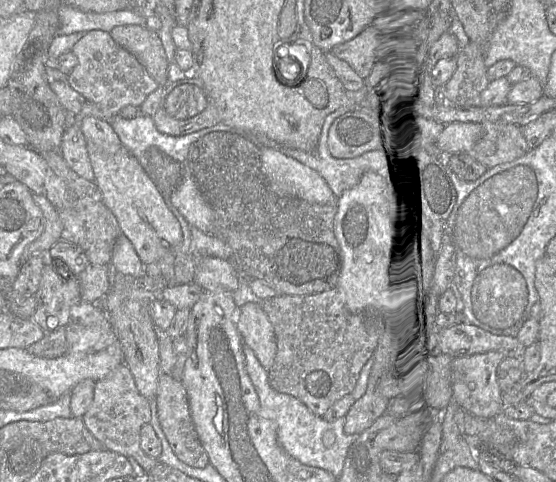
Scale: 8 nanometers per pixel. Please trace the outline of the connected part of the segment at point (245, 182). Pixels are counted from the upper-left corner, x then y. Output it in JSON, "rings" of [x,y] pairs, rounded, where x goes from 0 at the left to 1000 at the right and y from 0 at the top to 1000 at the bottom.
{"rings":[[[432,272],[367,280],[344,301],[333,340],[385,444],[385,463],[372,481],[415,515],[421,544],[444,579],[469,579],[500,610],[514,612],[568,610],[606,593],[613,564],[612,510],[601,483],[606,415],[572,423],[498,402],[471,357],[469,305]]]}

